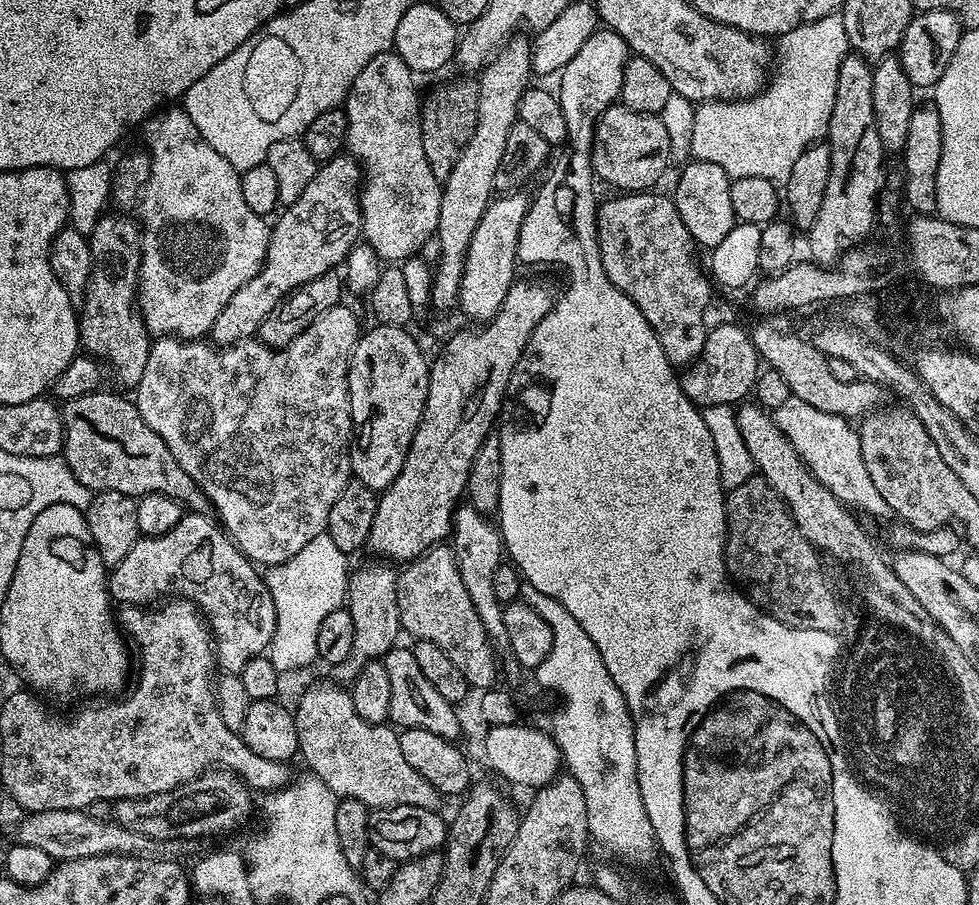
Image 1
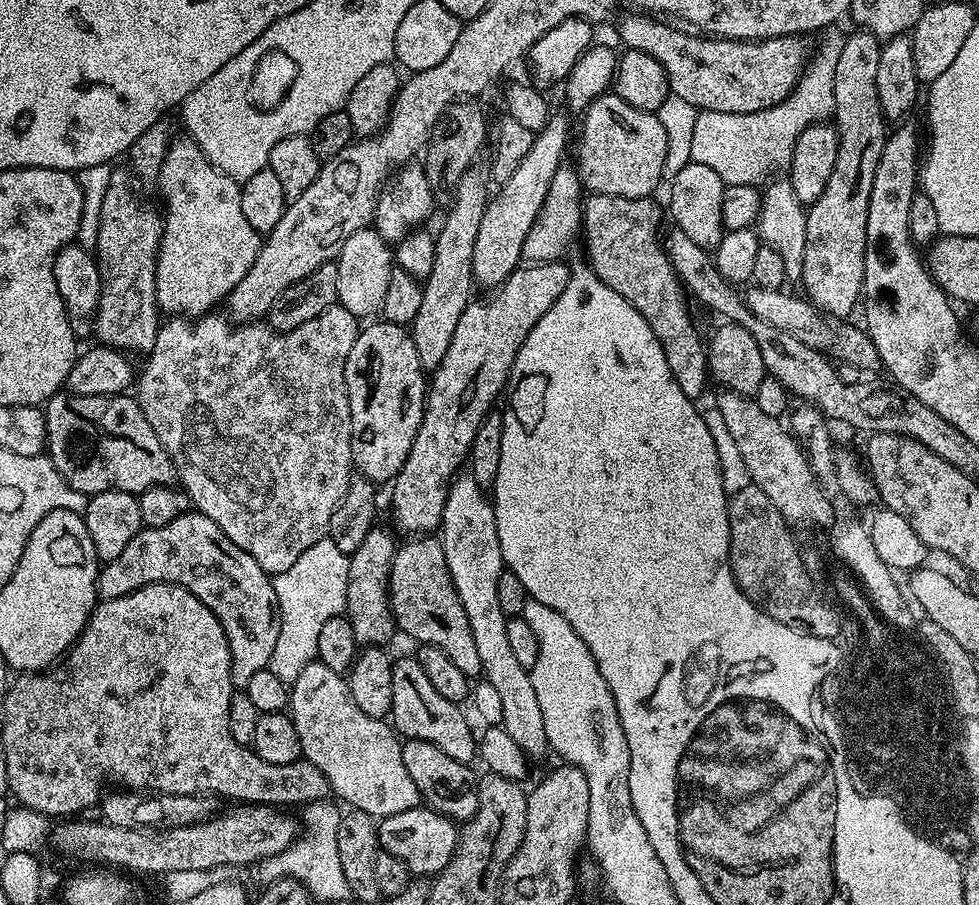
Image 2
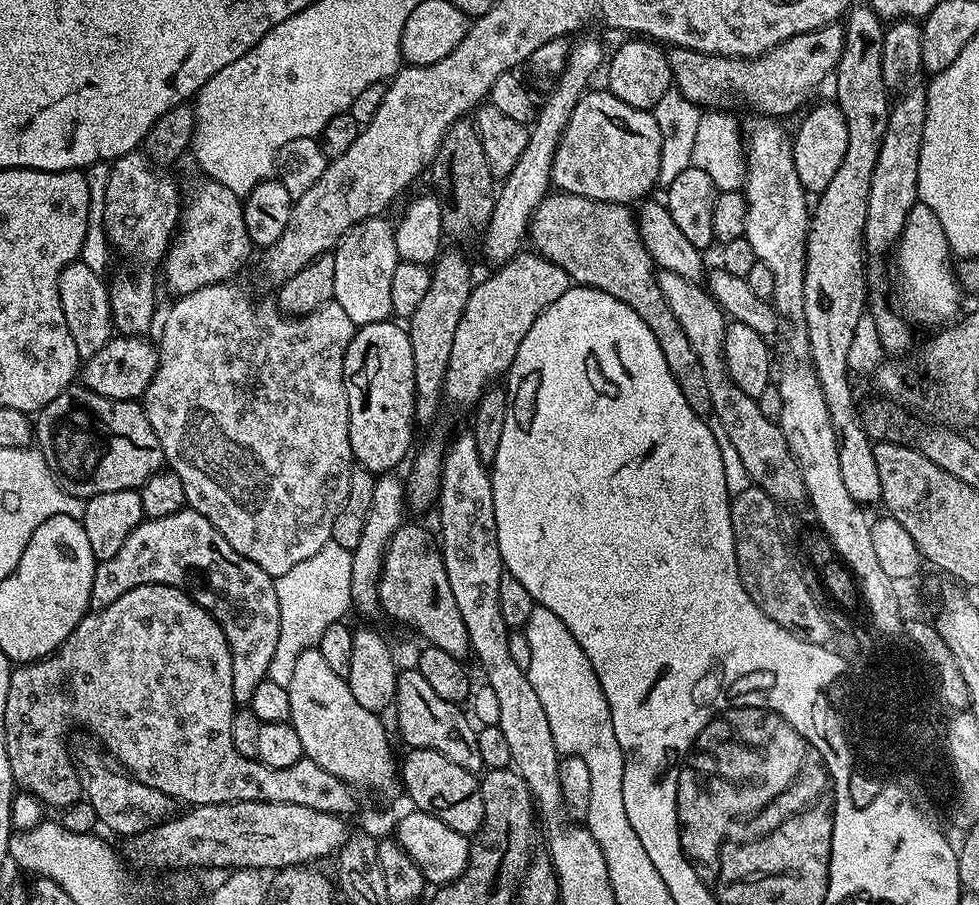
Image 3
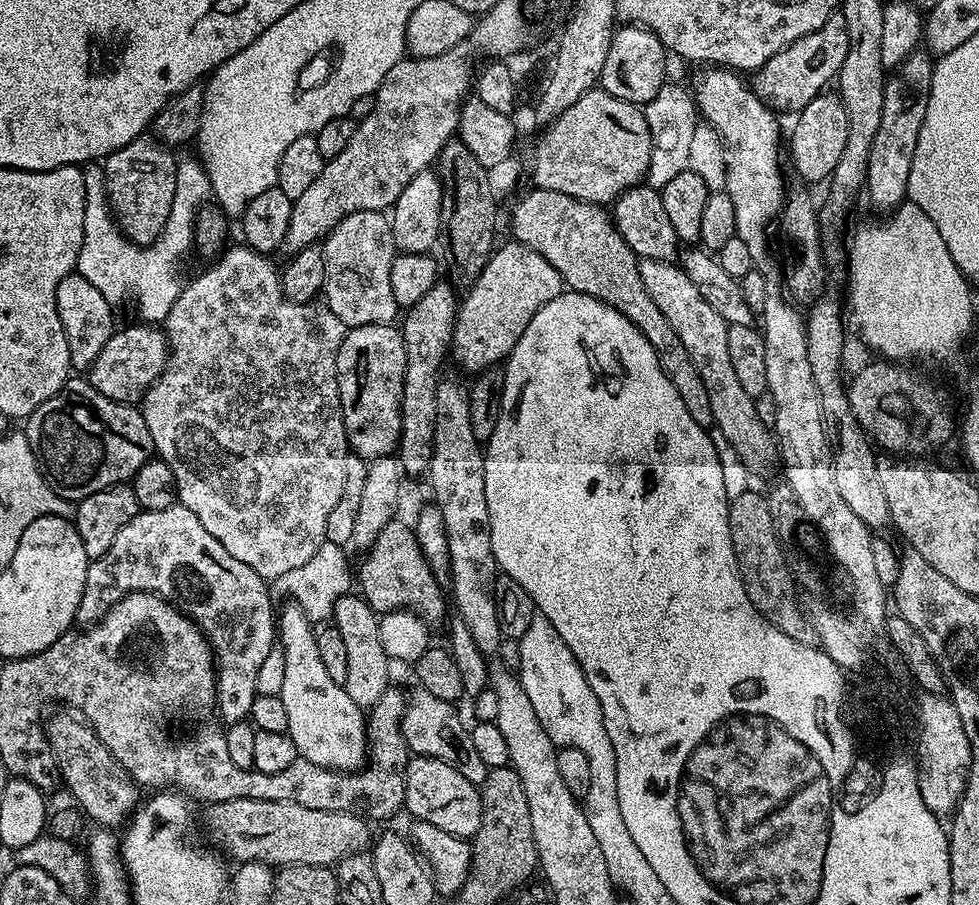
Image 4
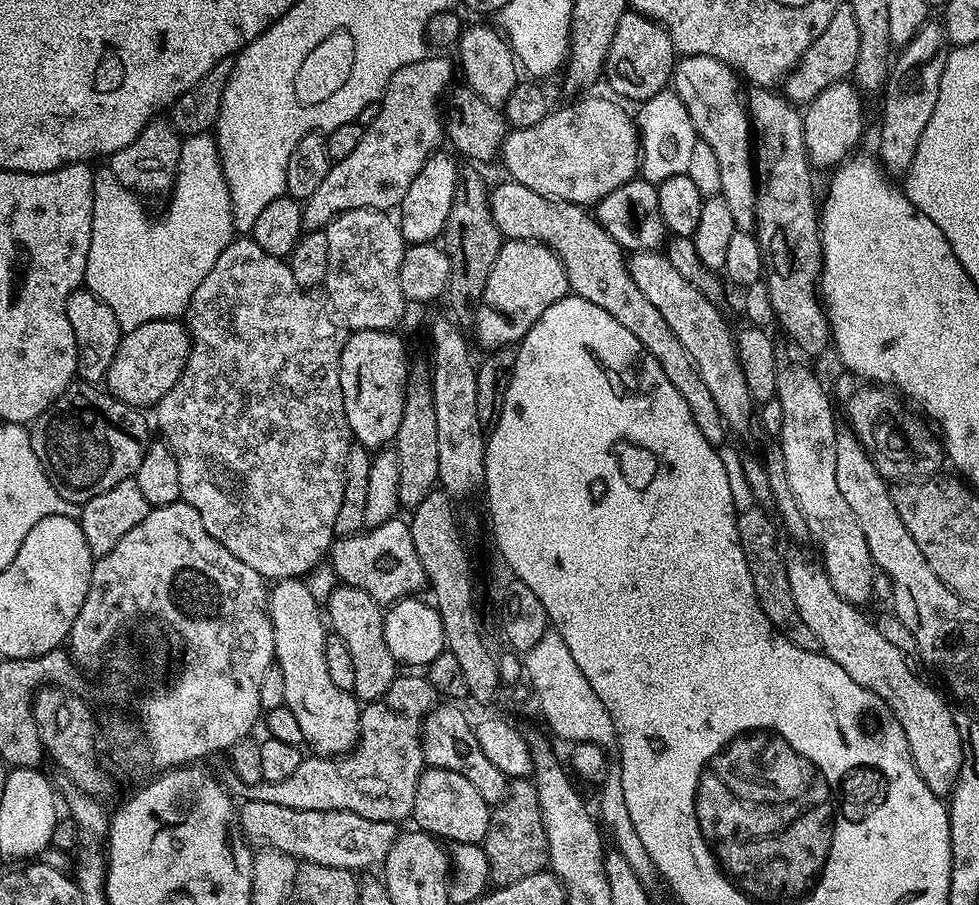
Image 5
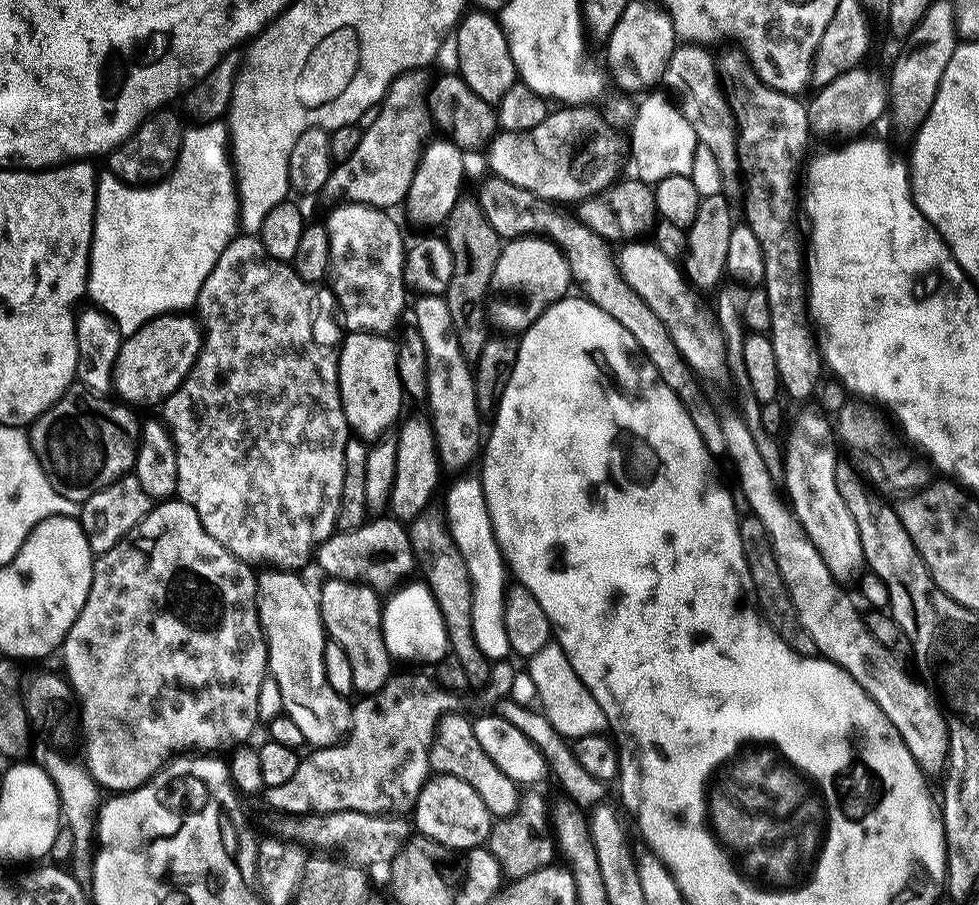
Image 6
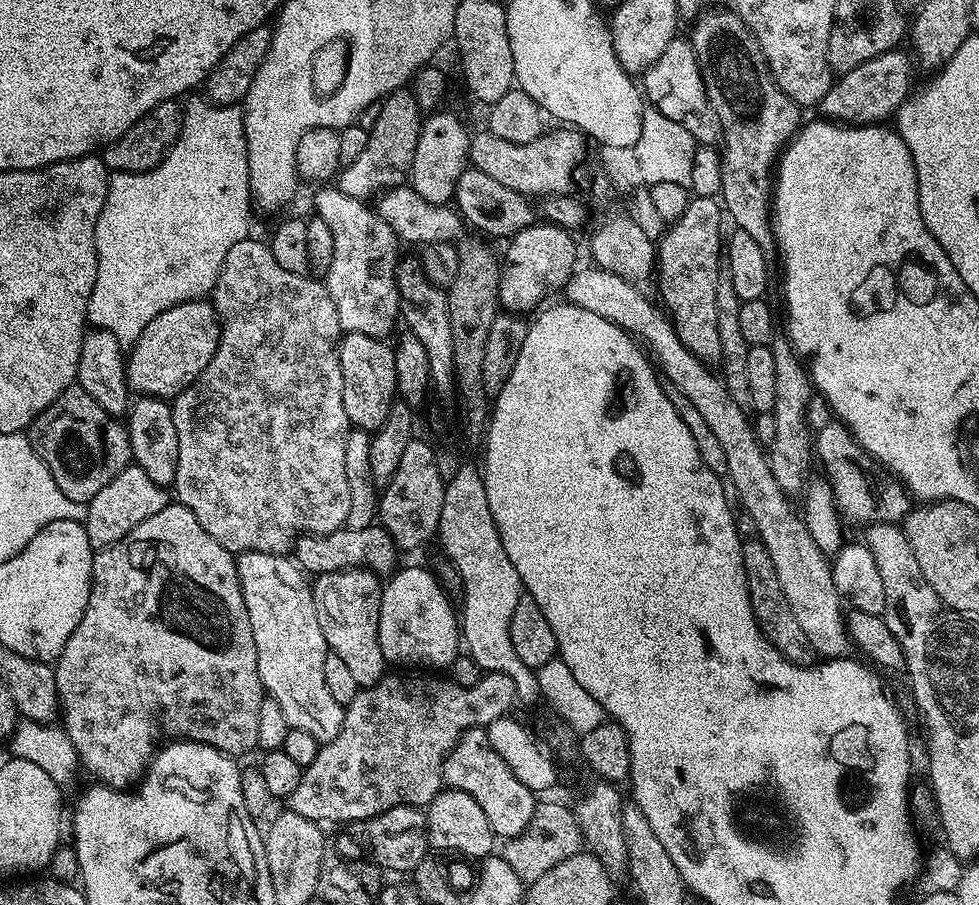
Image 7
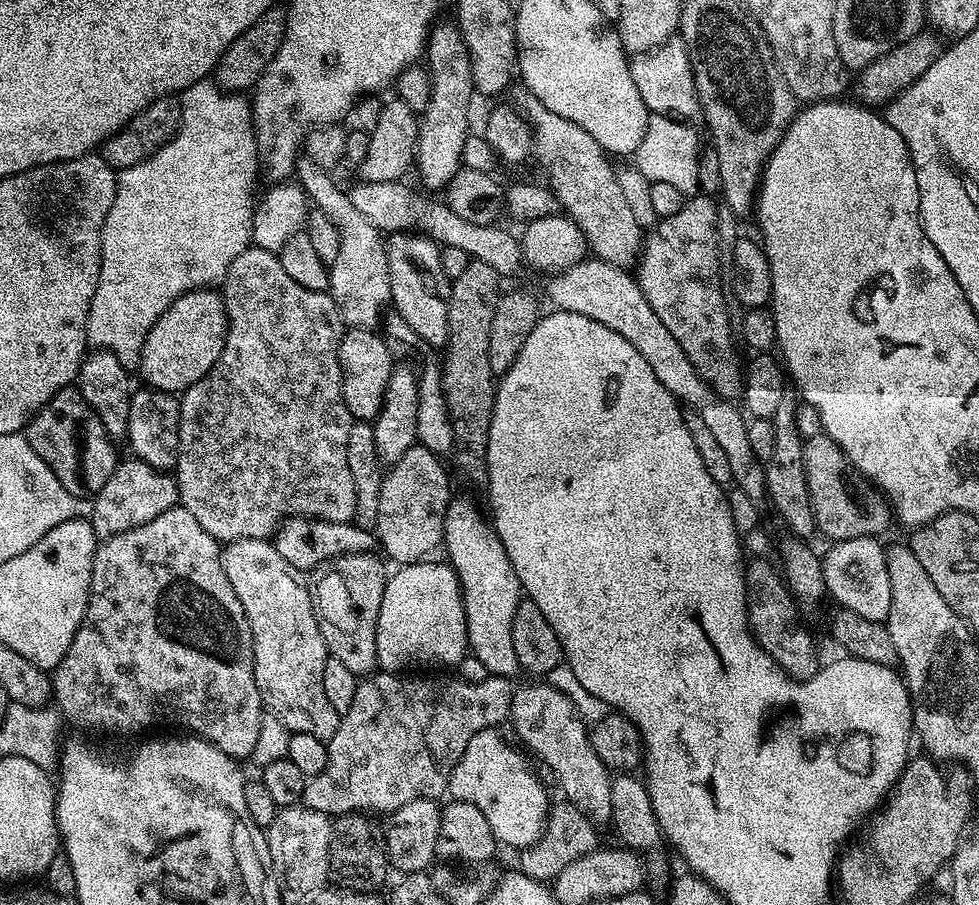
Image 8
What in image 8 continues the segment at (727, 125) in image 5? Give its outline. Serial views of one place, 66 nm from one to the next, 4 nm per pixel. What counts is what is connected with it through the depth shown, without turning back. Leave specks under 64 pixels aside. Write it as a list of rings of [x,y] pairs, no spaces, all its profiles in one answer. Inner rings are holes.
[[[679,35],[671,36],[654,50],[635,53],[631,57],[629,70],[649,113],[670,116],[681,122],[696,122],[692,120],[701,119],[700,99],[696,93],[690,58]]]

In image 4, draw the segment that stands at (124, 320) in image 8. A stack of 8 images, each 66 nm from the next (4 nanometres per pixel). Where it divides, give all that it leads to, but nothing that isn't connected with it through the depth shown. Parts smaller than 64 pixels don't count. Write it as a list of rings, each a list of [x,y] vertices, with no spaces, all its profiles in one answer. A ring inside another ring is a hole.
[[[194,158],[194,160],[184,160],[181,159],[178,164],[178,171],[176,173],[176,198],[174,200],[174,206],[172,207],[172,214],[168,219],[168,224],[164,228],[164,235],[160,237],[159,240],[154,244],[150,244],[147,246],[141,246],[129,240],[128,237],[121,231],[119,223],[110,215],[110,200],[106,195],[105,189],[103,187],[100,188],[95,182],[89,183],[88,186],[88,209],[86,210],[86,222],[84,223],[84,245],[82,246],[82,250],[80,251],[80,258],[76,263],[76,272],[79,275],[84,276],[86,278],[86,282],[90,282],[92,286],[95,286],[98,291],[103,294],[103,296],[108,299],[108,301],[114,306],[120,306],[120,303],[123,300],[129,300],[130,303],[136,304],[136,308],[140,311],[139,319],[144,322],[164,322],[167,321],[168,315],[170,314],[170,310],[174,306],[176,302],[178,302],[178,298],[180,297],[180,292],[183,291],[186,285],[186,280],[184,276],[184,260],[183,256],[187,254],[188,251],[191,250],[192,244],[194,248],[194,241],[198,236],[198,213],[201,211],[202,205],[200,203],[203,202],[207,196],[210,196],[210,193],[213,191],[212,183],[208,180],[208,171],[204,168],[203,163],[199,159]]]

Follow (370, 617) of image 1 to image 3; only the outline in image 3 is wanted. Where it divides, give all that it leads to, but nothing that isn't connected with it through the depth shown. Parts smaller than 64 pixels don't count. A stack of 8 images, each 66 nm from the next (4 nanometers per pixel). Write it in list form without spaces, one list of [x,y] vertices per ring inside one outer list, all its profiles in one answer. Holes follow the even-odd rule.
[[[380,474],[376,476],[374,498],[370,498],[370,510],[366,514],[366,527],[362,529],[362,539],[352,554],[350,566],[350,594],[352,608],[364,616],[372,616],[381,611],[378,585],[384,569],[384,555],[388,549],[390,538],[405,523],[404,508],[406,509],[406,484],[396,474]]]

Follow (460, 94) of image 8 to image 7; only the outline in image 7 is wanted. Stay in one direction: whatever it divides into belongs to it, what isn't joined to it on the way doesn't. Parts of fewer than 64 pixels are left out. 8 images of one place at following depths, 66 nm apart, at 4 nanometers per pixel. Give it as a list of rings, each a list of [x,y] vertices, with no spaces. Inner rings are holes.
[[[436,110],[420,126],[418,146],[414,150],[414,162],[410,173],[410,186],[426,202],[431,204],[448,204],[456,195],[458,178],[462,178],[464,169],[469,167],[468,146],[470,132],[452,112]]]

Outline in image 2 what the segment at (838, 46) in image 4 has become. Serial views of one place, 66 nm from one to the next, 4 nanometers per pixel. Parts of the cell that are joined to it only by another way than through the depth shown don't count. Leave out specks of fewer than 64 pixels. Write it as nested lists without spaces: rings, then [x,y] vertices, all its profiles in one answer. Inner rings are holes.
[[[624,14],[620,20],[620,40],[625,45],[625,49],[633,52],[641,52],[642,54],[650,54],[650,58],[654,58],[654,62],[658,62],[662,66],[662,70],[666,70],[666,78],[671,95],[682,98],[685,102],[690,102],[690,106],[694,106],[702,112],[725,112],[726,114],[754,114],[758,110],[766,110],[770,106],[778,106],[784,101],[789,94],[796,89],[796,84],[800,80],[800,76],[804,73],[805,67],[810,59],[810,48],[803,44],[800,36],[775,36],[769,40],[721,40],[714,36],[705,36],[697,34],[692,30],[685,30],[683,27],[671,28],[671,23],[665,22],[660,18],[653,18],[648,14]]]

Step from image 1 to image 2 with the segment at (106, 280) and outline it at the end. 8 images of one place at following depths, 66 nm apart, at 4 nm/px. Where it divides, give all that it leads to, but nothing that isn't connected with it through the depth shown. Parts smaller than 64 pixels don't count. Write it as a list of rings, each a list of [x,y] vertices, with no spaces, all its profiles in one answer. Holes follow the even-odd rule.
[[[127,171],[116,172],[107,177],[102,198],[102,210],[98,218],[98,238],[94,255],[100,275],[100,297],[96,307],[94,336],[101,345],[118,348],[125,354],[141,352],[147,354],[154,350],[156,335],[162,323],[161,313],[156,307],[156,255],[160,249],[160,239],[164,229],[164,218],[159,207],[147,204],[136,197],[132,189],[134,180]]]

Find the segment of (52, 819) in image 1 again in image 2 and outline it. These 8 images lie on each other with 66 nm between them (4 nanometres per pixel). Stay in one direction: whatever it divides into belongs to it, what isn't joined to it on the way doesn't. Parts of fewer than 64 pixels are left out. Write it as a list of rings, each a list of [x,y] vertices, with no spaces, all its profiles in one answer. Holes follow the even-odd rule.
[[[245,804],[232,806],[229,812],[221,816],[209,815],[207,820],[200,820],[190,826],[178,826],[177,828],[127,828],[126,826],[114,826],[105,824],[103,819],[80,820],[84,818],[68,818],[51,829],[50,844],[53,844],[64,856],[73,856],[76,860],[98,860],[99,865],[111,866],[116,870],[129,868],[132,872],[138,872],[142,876],[167,877],[169,872],[178,870],[206,870],[214,868],[227,869],[228,864],[255,864],[268,860],[274,855],[286,850],[298,839],[298,820],[287,816],[287,811],[270,804]]]

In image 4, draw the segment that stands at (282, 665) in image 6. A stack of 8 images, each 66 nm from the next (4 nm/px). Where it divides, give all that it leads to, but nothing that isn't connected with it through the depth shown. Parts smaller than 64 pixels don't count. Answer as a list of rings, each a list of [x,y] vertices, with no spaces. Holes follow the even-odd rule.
[[[292,602],[289,605],[289,608],[284,613],[281,611],[278,616],[278,640],[281,645],[284,643],[282,659],[286,666],[286,678],[282,681],[279,696],[282,698],[282,706],[286,706],[286,714],[290,718],[288,732],[292,741],[298,746],[303,759],[323,768],[335,768],[337,772],[355,772],[364,767],[370,755],[370,728],[366,723],[365,709],[359,708],[354,702],[354,698],[350,698],[350,694],[346,694],[343,684],[334,682],[334,678],[330,678],[326,665],[323,664],[318,652],[313,621],[308,619],[299,604]]]

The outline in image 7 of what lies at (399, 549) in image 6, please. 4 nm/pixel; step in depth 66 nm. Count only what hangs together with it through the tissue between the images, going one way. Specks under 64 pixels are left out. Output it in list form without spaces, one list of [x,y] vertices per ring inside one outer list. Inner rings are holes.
[[[345,526],[322,535],[305,533],[296,540],[294,545],[296,562],[304,571],[314,576],[337,572],[342,568],[367,568],[368,571],[377,574],[385,574],[384,572],[388,571],[391,573],[397,567],[396,555],[398,555],[398,549],[394,538],[382,526],[362,530]]]

